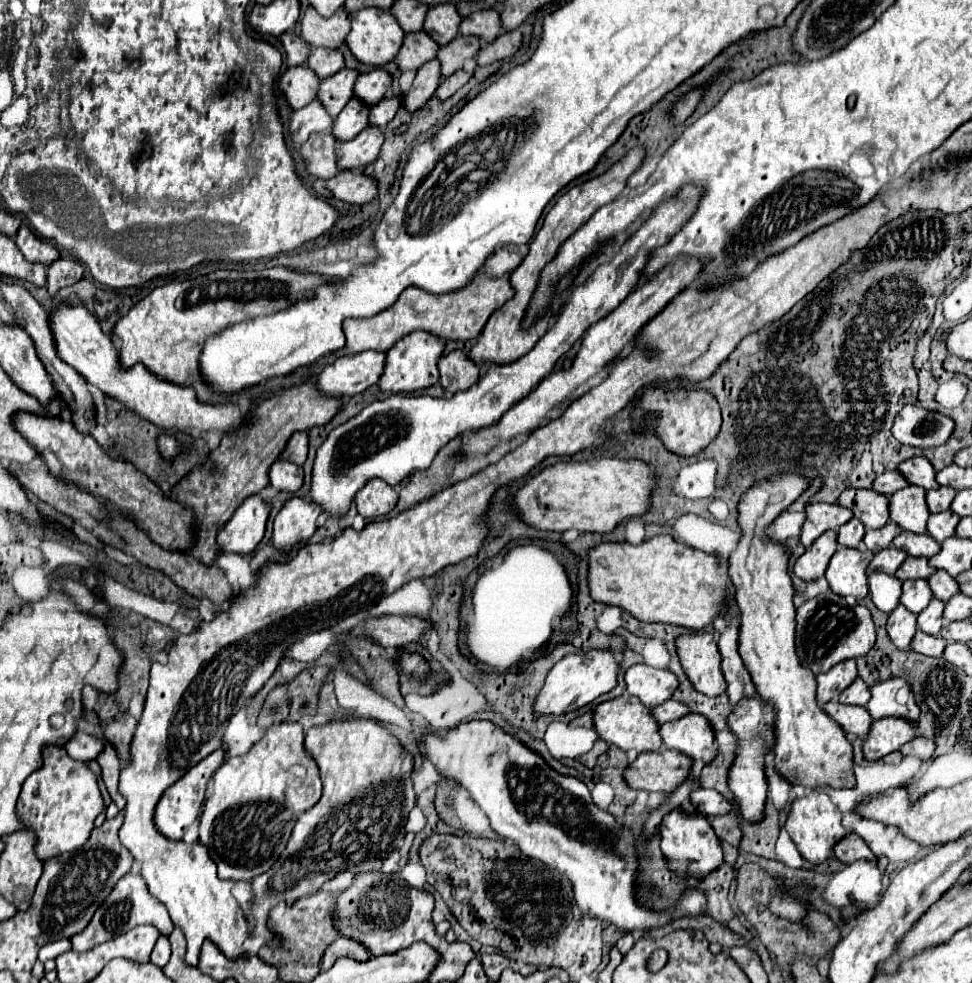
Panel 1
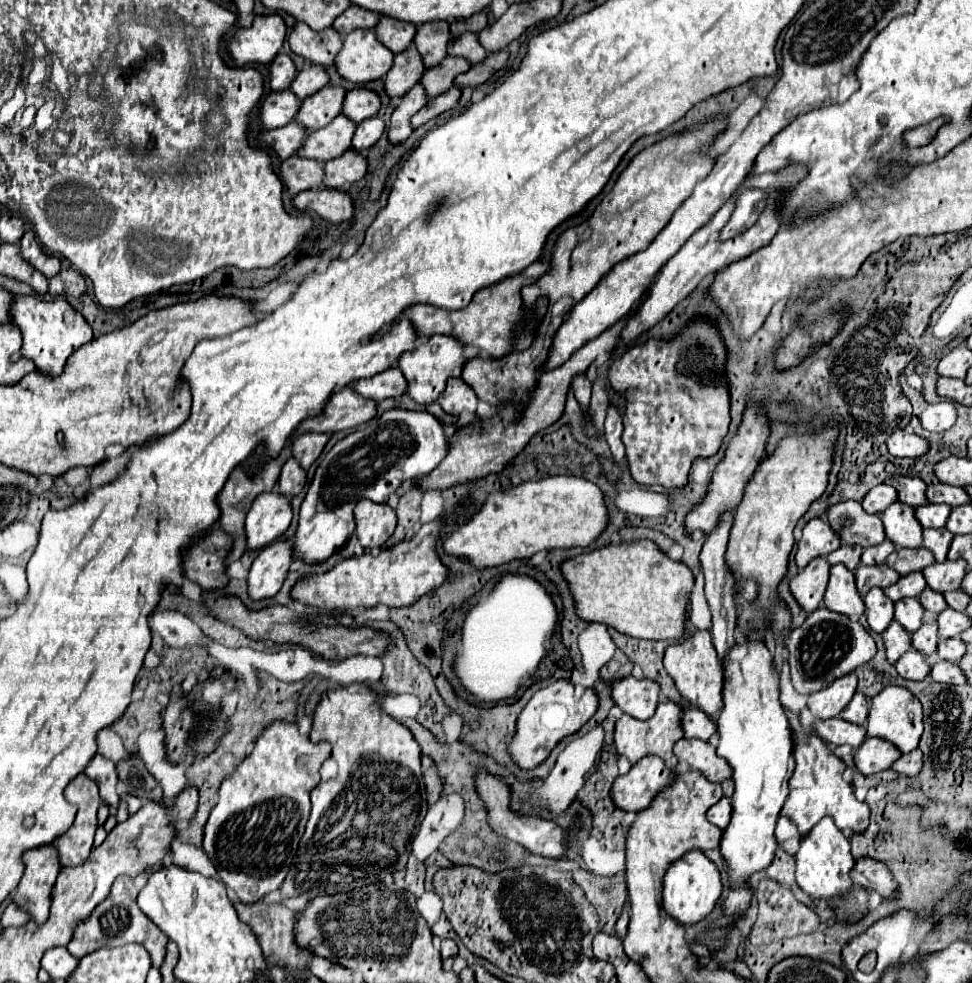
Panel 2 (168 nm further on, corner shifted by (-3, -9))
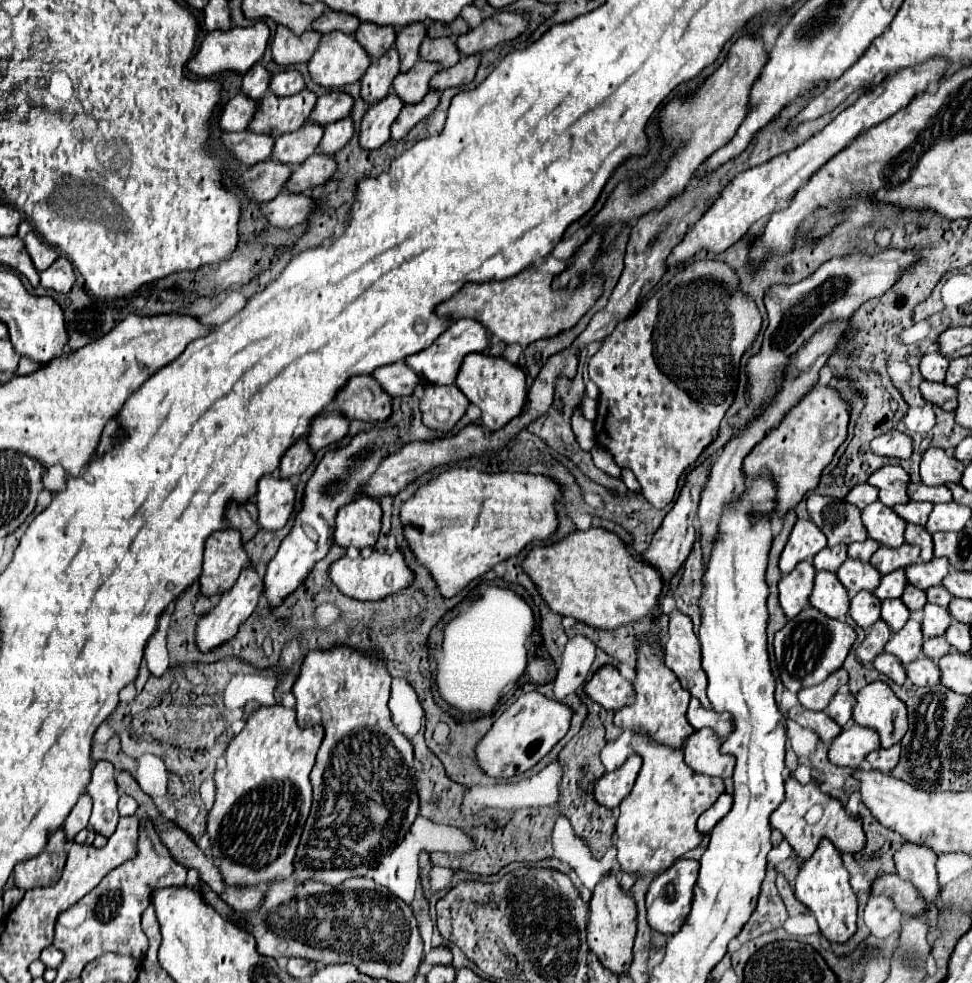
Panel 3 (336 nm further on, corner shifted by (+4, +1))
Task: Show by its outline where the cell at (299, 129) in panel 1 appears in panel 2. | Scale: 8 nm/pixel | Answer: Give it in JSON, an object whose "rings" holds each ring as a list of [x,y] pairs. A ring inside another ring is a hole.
{"rings":[[[290,123],[286,127],[280,129],[272,129],[272,131],[264,131],[258,135],[258,141],[266,147],[270,147],[282,161],[292,157],[298,151],[298,145],[302,145],[302,141],[306,139],[306,129],[298,129],[298,125]]]}

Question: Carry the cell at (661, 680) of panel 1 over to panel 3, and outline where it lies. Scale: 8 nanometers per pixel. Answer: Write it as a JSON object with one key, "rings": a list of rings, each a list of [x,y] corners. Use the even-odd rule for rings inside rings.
{"rings":[[[603,665],[601,669],[597,669],[591,681],[585,685],[585,693],[601,707],[613,711],[635,703],[633,683],[625,679],[613,665]]]}

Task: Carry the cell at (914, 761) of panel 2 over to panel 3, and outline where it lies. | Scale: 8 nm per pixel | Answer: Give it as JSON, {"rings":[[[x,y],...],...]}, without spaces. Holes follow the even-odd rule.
{"rings":[[[899,745],[889,747],[889,749],[877,749],[877,751],[873,751],[873,753],[867,755],[867,763],[873,769],[877,769],[877,771],[889,773],[899,763],[899,753],[901,753],[901,747]]]}

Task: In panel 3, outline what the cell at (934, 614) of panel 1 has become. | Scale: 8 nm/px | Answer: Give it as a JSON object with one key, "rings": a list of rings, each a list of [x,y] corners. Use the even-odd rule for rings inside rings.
{"rings":[[[909,619],[901,631],[893,633],[889,643],[885,645],[885,651],[899,657],[903,665],[909,665],[921,653],[921,645],[923,645],[921,627],[915,619]]]}

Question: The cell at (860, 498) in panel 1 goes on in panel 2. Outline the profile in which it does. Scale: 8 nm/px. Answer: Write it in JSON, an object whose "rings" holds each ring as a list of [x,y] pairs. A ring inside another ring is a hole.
{"rings":[[[842,501],[826,509],[828,525],[838,533],[842,545],[860,545],[862,549],[882,543],[884,529],[878,515],[866,515],[858,501]]]}

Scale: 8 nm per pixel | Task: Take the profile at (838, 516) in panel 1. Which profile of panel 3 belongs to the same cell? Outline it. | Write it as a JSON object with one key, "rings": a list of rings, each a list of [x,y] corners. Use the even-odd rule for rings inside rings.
{"rings":[[[799,519],[791,531],[791,537],[781,553],[779,569],[783,575],[791,573],[799,561],[813,559],[815,553],[819,553],[827,545],[827,537],[811,519]]]}

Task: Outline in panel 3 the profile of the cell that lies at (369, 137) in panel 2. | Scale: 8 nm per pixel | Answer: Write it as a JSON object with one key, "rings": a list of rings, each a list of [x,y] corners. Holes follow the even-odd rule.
{"rings":[[[349,117],[341,119],[341,121],[335,121],[335,123],[329,123],[325,127],[325,135],[323,135],[323,141],[321,141],[321,149],[329,155],[341,151],[353,137],[355,129],[353,129],[353,123]]]}

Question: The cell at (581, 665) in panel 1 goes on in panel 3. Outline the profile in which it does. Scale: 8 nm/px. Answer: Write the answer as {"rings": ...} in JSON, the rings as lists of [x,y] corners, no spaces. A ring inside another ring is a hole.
{"rings":[[[539,691],[523,693],[509,709],[505,709],[493,723],[491,731],[477,745],[477,759],[483,771],[491,777],[513,777],[531,769],[551,747],[569,731],[573,709],[567,703],[555,701]]]}

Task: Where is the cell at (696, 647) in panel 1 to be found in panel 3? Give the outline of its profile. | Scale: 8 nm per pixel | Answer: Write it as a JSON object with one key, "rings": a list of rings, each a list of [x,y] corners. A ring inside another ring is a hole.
{"rings":[[[677,609],[669,613],[669,639],[665,643],[663,663],[677,675],[681,685],[703,703],[703,707],[711,707],[705,695],[707,675],[701,667],[699,639],[693,633],[691,619]]]}

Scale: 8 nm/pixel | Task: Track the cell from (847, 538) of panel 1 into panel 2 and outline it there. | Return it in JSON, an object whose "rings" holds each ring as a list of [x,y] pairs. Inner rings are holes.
{"rings":[[[840,547],[838,551],[830,553],[826,557],[826,561],[830,565],[842,563],[842,565],[846,565],[846,569],[852,569],[854,571],[860,565],[860,555],[862,555],[862,549],[858,549],[858,547]]]}

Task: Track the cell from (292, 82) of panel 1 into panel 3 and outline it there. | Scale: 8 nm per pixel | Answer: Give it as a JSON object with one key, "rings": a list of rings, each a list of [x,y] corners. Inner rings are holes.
{"rings":[[[235,95],[221,113],[221,129],[223,131],[245,131],[247,123],[251,123],[251,115],[255,115],[255,107],[259,101],[247,99],[247,95]]]}

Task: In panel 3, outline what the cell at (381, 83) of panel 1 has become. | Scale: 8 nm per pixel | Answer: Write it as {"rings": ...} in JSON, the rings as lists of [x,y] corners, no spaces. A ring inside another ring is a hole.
{"rings":[[[329,91],[319,97],[315,109],[309,115],[309,121],[319,123],[319,125],[329,125],[335,123],[351,113],[353,107],[353,97],[343,91]]]}

